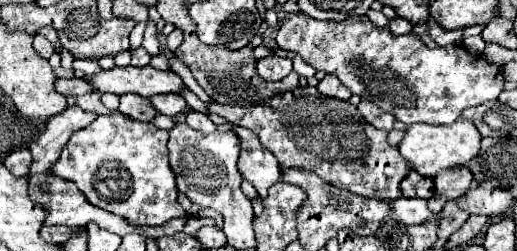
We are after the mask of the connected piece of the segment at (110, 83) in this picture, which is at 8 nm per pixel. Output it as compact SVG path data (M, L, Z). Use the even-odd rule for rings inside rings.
M115 66L111 70L101 70L95 76L83 76L87 78L93 88L97 88L99 92L111 92L111 94L139 94L139 96L155 96L155 94L181 94L185 86L185 82L171 70L161 72L155 70L151 66L141 66L141 68L133 68L133 66Z

